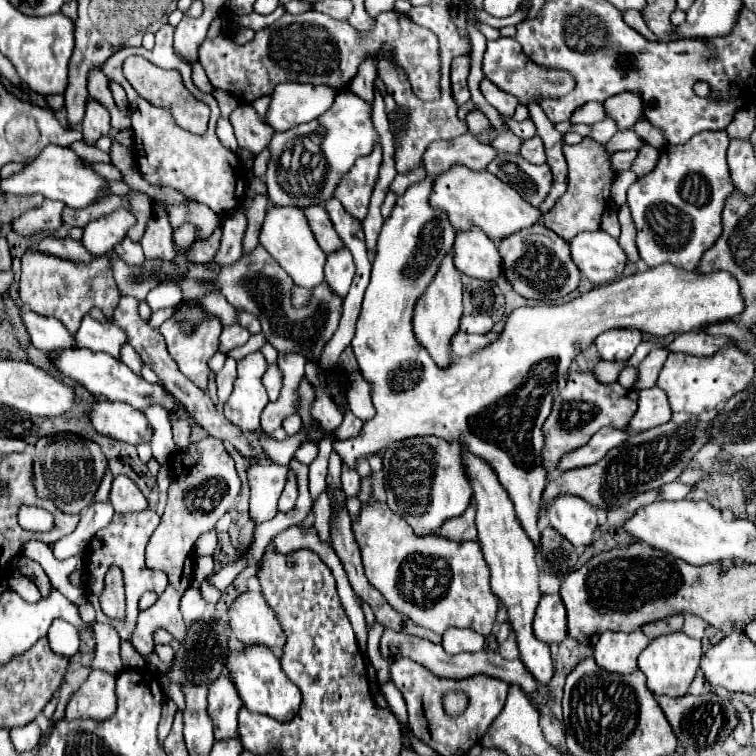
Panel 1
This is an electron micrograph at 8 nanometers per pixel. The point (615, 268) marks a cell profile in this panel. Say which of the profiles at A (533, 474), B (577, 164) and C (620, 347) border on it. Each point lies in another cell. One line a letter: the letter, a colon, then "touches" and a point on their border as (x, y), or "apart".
A: touches (608, 282)
B: touches (584, 231)
C: apart

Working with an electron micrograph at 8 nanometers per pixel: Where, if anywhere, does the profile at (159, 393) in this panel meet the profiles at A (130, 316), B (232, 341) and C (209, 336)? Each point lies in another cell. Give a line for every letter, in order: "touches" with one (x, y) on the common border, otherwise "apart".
A: touches (177, 400)
B: apart
C: apart

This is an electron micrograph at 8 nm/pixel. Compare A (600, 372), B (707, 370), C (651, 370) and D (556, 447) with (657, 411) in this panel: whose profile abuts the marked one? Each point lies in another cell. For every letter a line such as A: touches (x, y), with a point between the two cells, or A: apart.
A: apart
B: touches (667, 397)
C: touches (647, 388)
D: touches (635, 410)

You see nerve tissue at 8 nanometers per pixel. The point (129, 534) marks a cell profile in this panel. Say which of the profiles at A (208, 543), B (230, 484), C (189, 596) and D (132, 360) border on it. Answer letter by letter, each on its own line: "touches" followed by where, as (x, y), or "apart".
A: apart
B: touches (153, 568)
C: apart
D: apart

